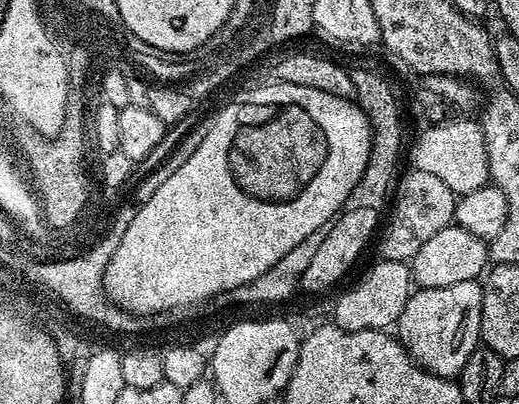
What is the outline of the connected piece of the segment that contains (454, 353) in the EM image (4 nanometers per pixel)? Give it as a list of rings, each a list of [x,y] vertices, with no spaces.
[[[478,281],[465,284],[449,284],[449,288],[419,288],[412,293],[405,304],[397,323],[397,337],[407,350],[407,355],[417,365],[442,378],[458,379],[465,368],[465,360],[480,345],[479,329],[481,328],[481,300],[483,287]]]

